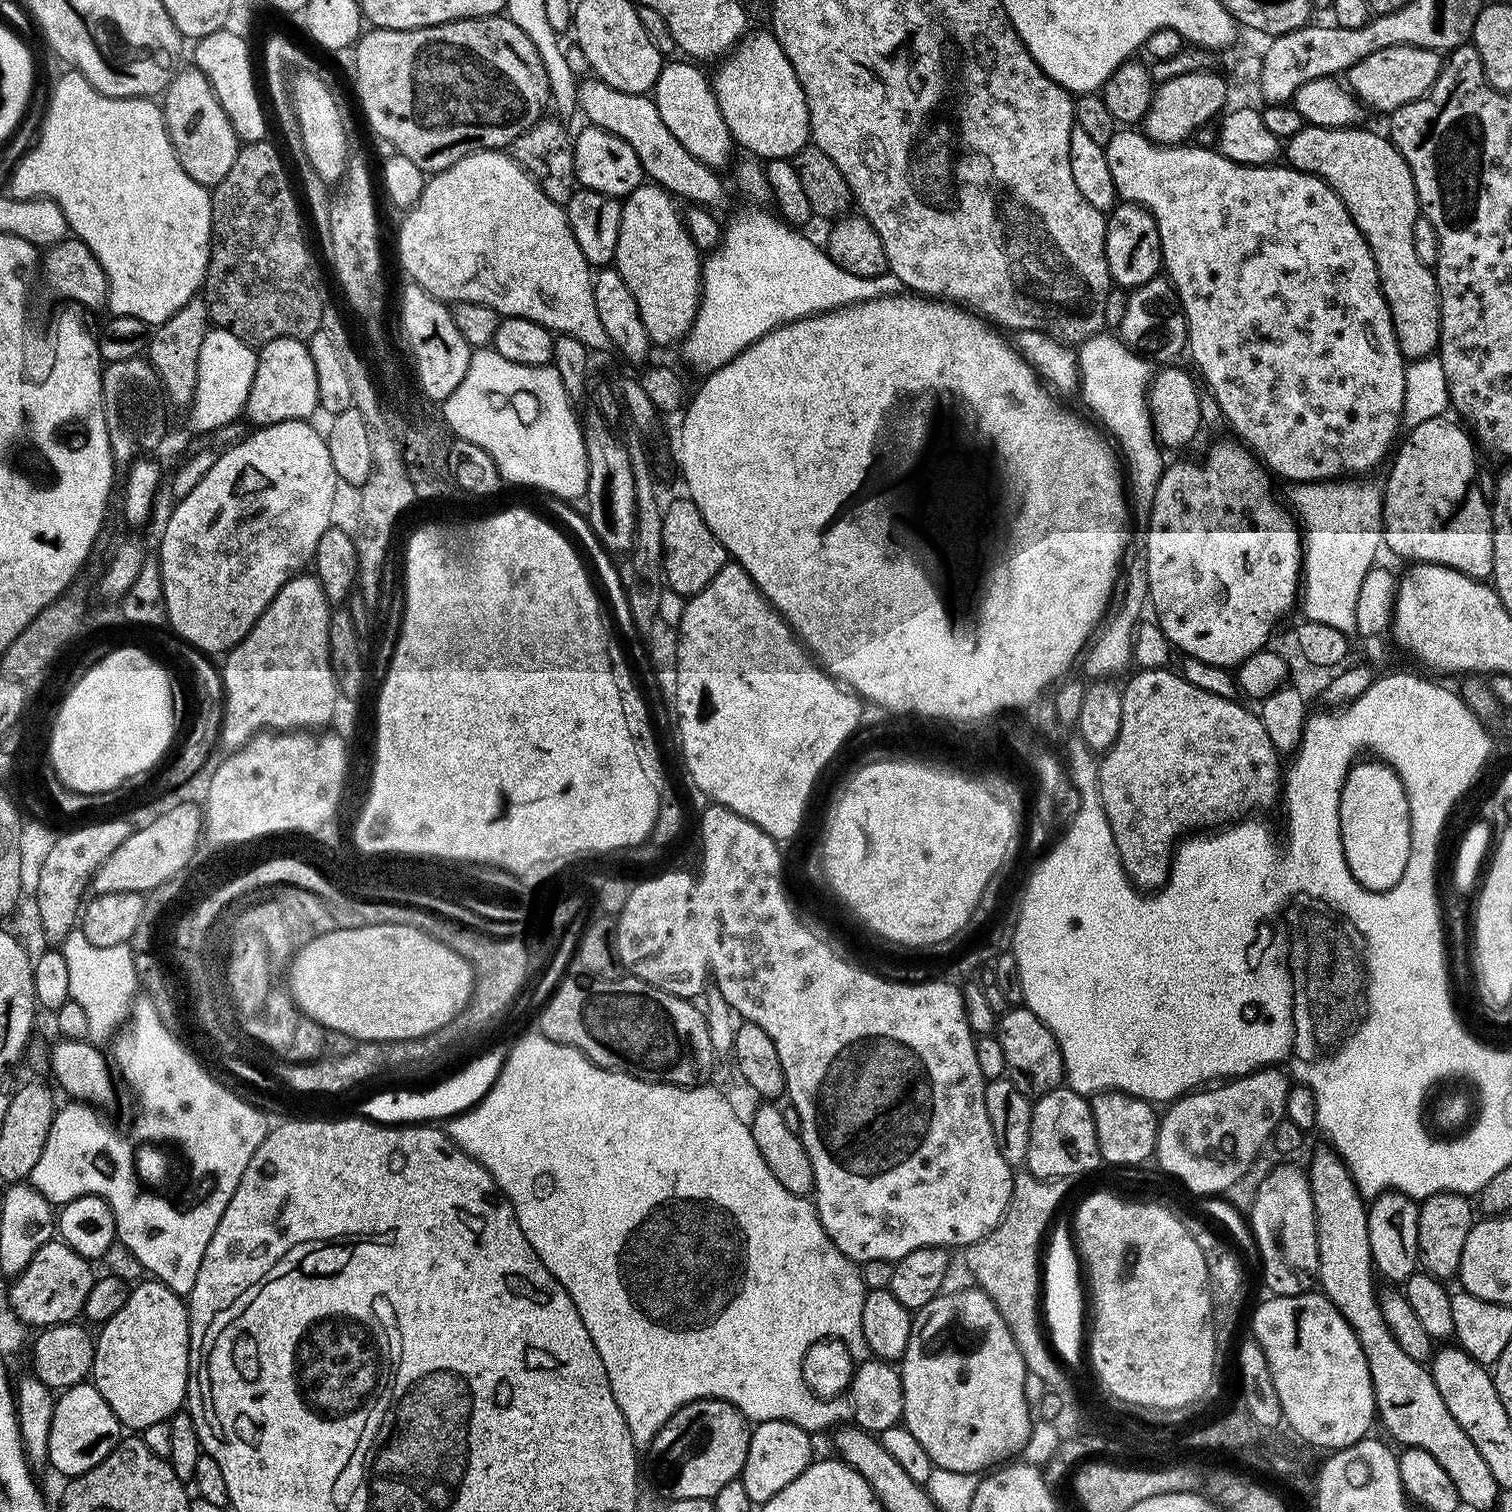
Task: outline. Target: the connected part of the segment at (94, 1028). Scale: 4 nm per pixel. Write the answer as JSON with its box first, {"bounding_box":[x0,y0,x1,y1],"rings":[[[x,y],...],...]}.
{"bounding_box":[60,928,138,1044],"rings":[[[81,928],[72,929],[67,933],[64,939],[61,941],[60,949],[63,954],[63,958],[66,960],[66,967],[69,970],[69,985],[70,985],[70,996],[69,999],[78,1002],[80,1006],[82,1006],[82,1011],[86,1014],[86,1024],[87,1024],[87,1037],[96,1044],[102,1044],[102,1041],[109,1041],[115,1031],[117,1031],[126,1021],[128,1016],[131,1015],[132,1005],[134,1003],[134,999],[136,994],[134,994],[135,990],[138,990],[138,977],[136,975],[135,970],[135,955],[131,951],[129,945],[127,943],[120,944],[112,947],[102,947],[102,946],[94,946],[94,944],[90,944],[88,942],[88,938],[86,938],[84,932]]]}

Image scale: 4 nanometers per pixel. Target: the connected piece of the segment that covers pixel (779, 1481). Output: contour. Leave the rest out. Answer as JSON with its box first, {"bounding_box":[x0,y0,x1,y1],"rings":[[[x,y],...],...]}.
{"bounding_box":[740,1420,813,1505],"rings":[[[762,1420],[752,1428],[750,1450],[746,1450],[746,1466],[740,1472],[742,1486],[746,1486],[746,1494],[750,1494],[753,1505],[765,1504],[778,1490],[786,1490],[798,1474],[807,1470],[813,1463],[813,1437],[802,1426],[794,1426],[794,1422],[781,1420]]]}

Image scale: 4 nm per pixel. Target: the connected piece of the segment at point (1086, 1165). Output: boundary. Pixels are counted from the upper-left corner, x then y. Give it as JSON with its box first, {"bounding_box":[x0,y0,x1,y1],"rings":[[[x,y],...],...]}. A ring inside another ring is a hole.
{"bounding_box":[1026,1086,1101,1181],"rings":[[[1067,1086],[1035,1097],[1030,1118],[1030,1146],[1026,1150],[1027,1171],[1043,1180],[1066,1178],[1071,1181],[1075,1176],[1094,1171],[1101,1164],[1091,1103]]]}

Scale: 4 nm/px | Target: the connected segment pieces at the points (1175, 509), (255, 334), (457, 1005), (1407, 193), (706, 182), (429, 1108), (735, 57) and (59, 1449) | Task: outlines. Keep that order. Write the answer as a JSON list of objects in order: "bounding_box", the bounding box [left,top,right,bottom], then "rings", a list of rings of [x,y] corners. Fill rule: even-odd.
[{"bounding_box":[1142,439,1304,670],"rings":[[[1217,439],[1215,441],[1217,444],[1205,454],[1201,464],[1195,464],[1192,460],[1184,460],[1181,464],[1169,463],[1165,467],[1161,481],[1158,482],[1154,493],[1153,508],[1150,510],[1146,523],[1148,533],[1144,536],[1144,565],[1142,568],[1148,579],[1147,599],[1150,601],[1150,608],[1156,611],[1154,620],[1171,647],[1177,653],[1180,651],[1180,654],[1185,657],[1200,659],[1202,662],[1213,664],[1215,667],[1232,670],[1256,652],[1267,649],[1270,644],[1268,639],[1271,638],[1276,623],[1283,616],[1290,615],[1295,604],[1297,607],[1298,593],[1302,588],[1304,546],[1302,532],[1293,513],[1283,503],[1280,505],[1276,501],[1275,494],[1272,493],[1274,480],[1268,469],[1256,459],[1249,449],[1244,447],[1243,443],[1237,442],[1235,439],[1232,439],[1233,441],[1226,439]]]},{"bounding_box":[202,139,326,346],"rings":[[[271,139],[254,140],[241,147],[238,158],[234,158],[234,166],[230,166],[230,174],[222,178],[211,189],[212,198],[212,243],[208,254],[208,275],[204,278],[202,295],[208,303],[208,319],[215,327],[230,330],[243,344],[263,346],[274,338],[289,336],[295,340],[307,341],[321,331],[322,312],[326,299],[320,293],[320,272],[316,269],[316,260],[308,249],[308,240],[304,237],[304,224],[300,221],[300,208],[296,205],[296,196],[292,193],[292,184],[288,181],[288,172],[284,169],[284,160],[280,152],[270,142]]]},{"bounding_box":[286,922,474,1042],"rings":[[[369,922],[358,929],[336,928],[332,932],[321,932],[313,937],[308,944],[301,944],[295,949],[296,957],[292,960],[292,965],[288,968],[288,983],[286,988],[291,993],[292,1000],[297,1009],[307,1019],[315,1021],[321,1029],[332,1029],[342,1031],[352,1036],[357,1041],[385,1042],[389,1040],[417,1039],[419,1036],[430,1035],[434,1031],[446,1026],[460,1012],[468,1006],[468,1001],[472,998],[474,987],[474,973],[472,965],[460,956],[450,946],[430,938],[422,930],[414,930],[414,926],[398,926],[397,924],[381,924],[379,922]]]},{"bounding_box":[1282,124,1440,362],"rings":[[[1308,124],[1287,137],[1282,156],[1283,159],[1288,159],[1285,160],[1287,167],[1309,172],[1325,180],[1336,191],[1338,198],[1342,198],[1350,218],[1366,238],[1380,275],[1380,289],[1384,301],[1388,303],[1400,353],[1404,355],[1405,361],[1411,362],[1433,355],[1440,347],[1440,291],[1436,285],[1435,271],[1424,264],[1414,250],[1414,222],[1421,215],[1421,210],[1406,158],[1402,158],[1387,135],[1367,132],[1364,126],[1323,128],[1317,124]]]},{"bounding_box":[578,78,724,210],"rings":[[[584,78],[578,84],[578,108],[589,125],[601,128],[614,134],[632,147],[638,154],[644,175],[651,183],[661,187],[665,192],[681,201],[692,200],[693,205],[717,210],[724,204],[724,184],[720,181],[721,173],[706,167],[674,134],[670,134],[666,122],[662,122],[662,114],[658,114],[658,106],[651,95],[626,94],[622,90],[614,90],[606,81],[599,78]]]},{"bounding_box":[363,1048,505,1126],"rings":[[[488,1048],[481,1056],[476,1056],[465,1068],[457,1070],[453,1076],[437,1082],[433,1088],[421,1092],[380,1092],[364,1104],[363,1115],[367,1119],[385,1126],[408,1126],[413,1122],[440,1122],[445,1118],[459,1116],[474,1107],[494,1086],[504,1065],[505,1049]]]},{"bounding_box":[710,31,810,162],"rings":[[[771,31],[754,32],[745,35],[735,51],[721,63],[725,64],[716,73],[711,73],[710,90],[716,95],[716,101],[722,110],[722,118],[730,130],[733,141],[739,147],[741,144],[746,151],[753,152],[753,157],[764,162],[787,160],[810,144],[806,94],[794,74],[790,58],[786,58],[782,46]]]},{"bounding_box":[48,1382,122,1478],"rings":[[[91,1382],[63,1389],[55,1397],[55,1403],[50,1424],[48,1464],[56,1467],[64,1478],[82,1476],[115,1450],[122,1439],[122,1425],[114,1410],[110,1410],[106,1398],[98,1394]]]}]

